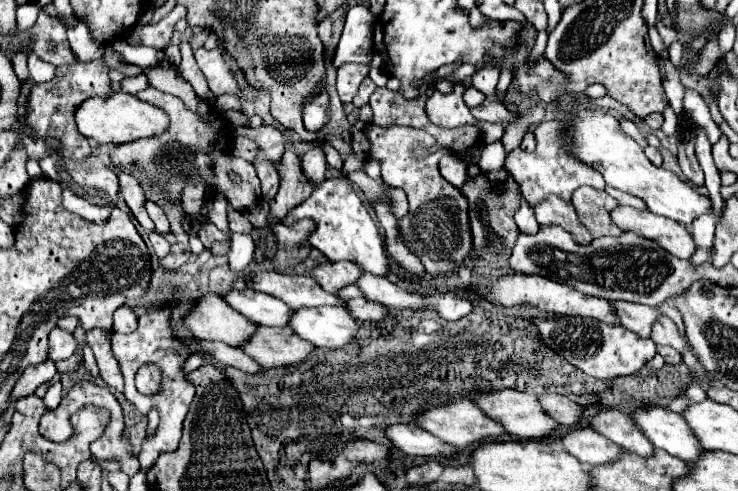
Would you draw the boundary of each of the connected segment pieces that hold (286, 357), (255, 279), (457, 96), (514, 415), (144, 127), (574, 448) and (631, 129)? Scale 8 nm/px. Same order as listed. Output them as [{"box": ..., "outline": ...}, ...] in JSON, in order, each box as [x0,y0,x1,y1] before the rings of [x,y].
[{"box":[242,326,314,368],"outline":[[[258,326],[256,336],[250,344],[242,346],[248,356],[252,356],[264,368],[280,368],[280,366],[294,366],[304,362],[314,346],[294,334],[292,328],[268,328]]]},{"box":[246,272,346,310],"outline":[[[252,272],[252,278],[246,282],[248,288],[266,292],[270,296],[278,296],[284,300],[292,310],[298,308],[312,308],[312,306],[346,306],[346,300],[340,296],[328,294],[322,290],[320,284],[314,282],[310,276],[280,276],[280,272]]]},{"box":[426,86,478,128],"outline":[[[454,86],[454,90],[450,94],[440,94],[438,90],[434,90],[432,98],[428,98],[426,102],[426,112],[428,118],[444,128],[456,128],[456,126],[464,126],[464,124],[474,124],[478,122],[472,114],[470,108],[464,104],[464,86]]]},{"box":[472,390,560,440],"outline":[[[496,390],[496,392],[490,392],[490,394],[472,396],[472,402],[478,404],[480,410],[488,412],[488,416],[492,414],[492,418],[500,420],[510,434],[520,436],[520,438],[526,438],[526,440],[548,438],[548,436],[552,436],[560,428],[560,422],[556,422],[542,408],[538,396],[534,396],[534,394],[524,394],[524,392],[514,392],[514,390]]]},{"box":[76,92,168,144],"outline":[[[116,92],[110,98],[90,98],[76,110],[76,124],[80,134],[92,138],[98,144],[126,144],[140,138],[160,136],[168,128],[168,116],[140,98],[124,92]]]},{"box":[560,428,622,466],"outline":[[[576,428],[560,438],[566,452],[576,456],[584,466],[606,466],[620,458],[622,446],[604,438],[592,428]]]},{"box":[620,120,648,148],"outline":[[[622,120],[622,122],[620,122],[620,126],[622,126],[622,128],[624,128],[624,132],[626,132],[628,136],[632,136],[632,138],[642,146],[642,148],[646,148],[646,146],[648,146],[646,138],[642,136],[642,132],[638,130],[638,126],[636,126],[636,124],[632,124],[632,122],[628,122],[628,120]]]}]

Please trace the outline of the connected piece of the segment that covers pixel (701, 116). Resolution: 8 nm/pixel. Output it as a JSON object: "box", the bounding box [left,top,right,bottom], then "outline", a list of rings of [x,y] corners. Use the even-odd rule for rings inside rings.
{"box":[684,90,722,144],"outline":[[[686,90],[686,96],[684,96],[684,108],[686,108],[688,116],[692,116],[692,120],[706,132],[708,142],[710,142],[710,144],[716,144],[718,138],[722,136],[722,132],[720,132],[720,128],[714,124],[714,120],[710,118],[706,100],[704,100],[698,92]]]}

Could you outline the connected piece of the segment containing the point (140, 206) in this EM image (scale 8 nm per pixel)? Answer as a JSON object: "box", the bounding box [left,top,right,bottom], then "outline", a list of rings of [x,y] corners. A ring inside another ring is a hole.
{"box":[120,180,154,230],"outline":[[[126,180],[126,182],[122,182],[120,192],[122,192],[122,198],[126,200],[130,212],[134,214],[134,218],[140,222],[140,226],[146,230],[154,230],[154,222],[150,220],[150,216],[146,214],[146,208],[144,208],[144,190],[140,188],[140,184],[136,184],[136,180]]]}

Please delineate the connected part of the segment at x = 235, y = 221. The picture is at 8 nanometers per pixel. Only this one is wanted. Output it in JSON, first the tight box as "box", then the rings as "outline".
{"box":[228,206,252,232],"outline":[[[228,206],[228,228],[230,232],[252,232],[252,224],[248,222],[246,212],[234,210]]]}

